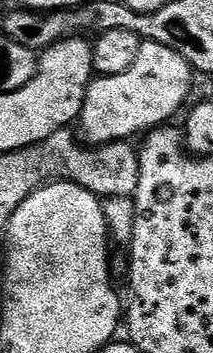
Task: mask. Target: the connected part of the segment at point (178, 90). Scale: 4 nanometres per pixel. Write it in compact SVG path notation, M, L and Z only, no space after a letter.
M143 39L136 62L124 74L98 76L87 87L80 117L81 135L90 146L110 144L113 140L129 141L130 136L165 125L182 108L190 96L196 73L184 57L160 42Z

